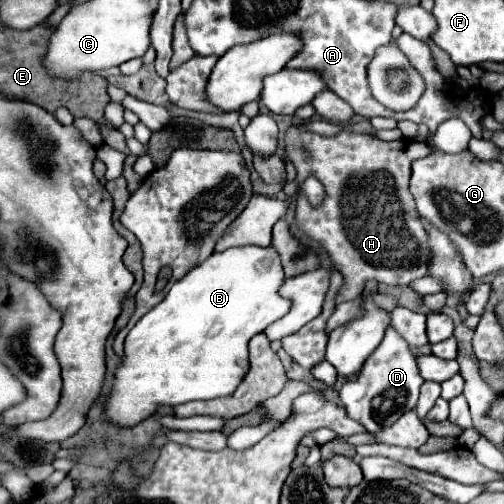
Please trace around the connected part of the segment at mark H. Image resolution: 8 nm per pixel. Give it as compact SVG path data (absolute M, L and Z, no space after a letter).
M292 126L286 132L286 156L296 166L296 180L304 182L308 176L316 176L326 188L326 198L318 208L312 208L300 196L296 202L296 224L326 250L334 262L332 266L344 278L336 306L358 298L368 280L388 286L410 286L428 274L432 260L430 242L408 190L412 160L428 154L428 144L406 138L384 142L368 134L350 132L320 136L302 130L302 126Z

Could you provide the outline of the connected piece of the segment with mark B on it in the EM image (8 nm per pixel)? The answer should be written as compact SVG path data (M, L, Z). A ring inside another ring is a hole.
M240 246L214 252L206 262L178 280L168 296L138 320L124 342L124 356L114 374L114 384L104 400L104 418L118 428L134 428L154 416L160 406L178 406L190 400L230 396L248 372L248 340L290 310L290 302L278 296L284 272L278 254L268 248Z

